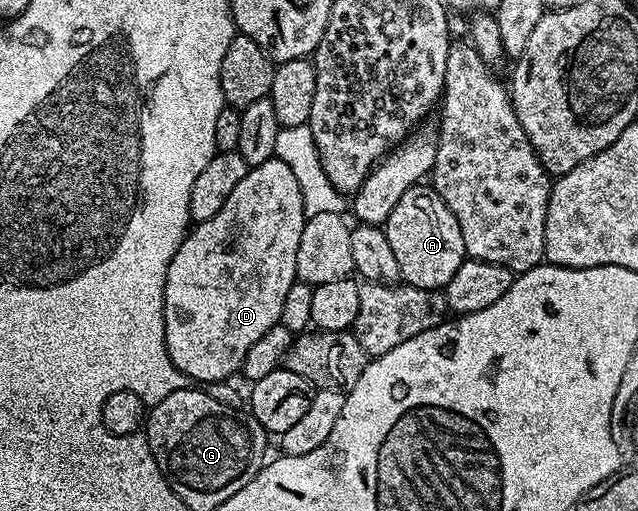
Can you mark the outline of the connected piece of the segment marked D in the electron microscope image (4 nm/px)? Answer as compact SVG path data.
M274 158L250 168L247 174L243 174L243 179L235 185L235 190L231 190L231 194L227 194L227 202L223 202L223 206L219 206L219 214L215 214L215 218L200 221L186 235L179 250L175 250L175 258L171 258L171 266L167 270L165 279L165 349L174 366L190 381L201 386L209 386L205 384L216 386L233 378L229 376L238 375L251 346L255 346L255 342L259 342L259 338L263 338L263 334L267 334L267 330L271 330L271 326L281 323L283 301L286 300L291 286L298 283L295 256L299 254L299 238L303 238L303 226L306 219L303 193L299 188L298 179L291 172L289 165Z

